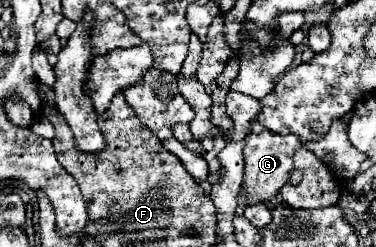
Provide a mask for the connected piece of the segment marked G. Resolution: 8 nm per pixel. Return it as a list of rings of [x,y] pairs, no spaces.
[[[258,120],[252,122],[252,132],[244,140],[244,184],[248,188],[248,204],[256,204],[256,200],[270,200],[290,178],[290,172],[294,170],[292,156],[302,146],[300,138],[296,134],[276,134],[264,128]]]

